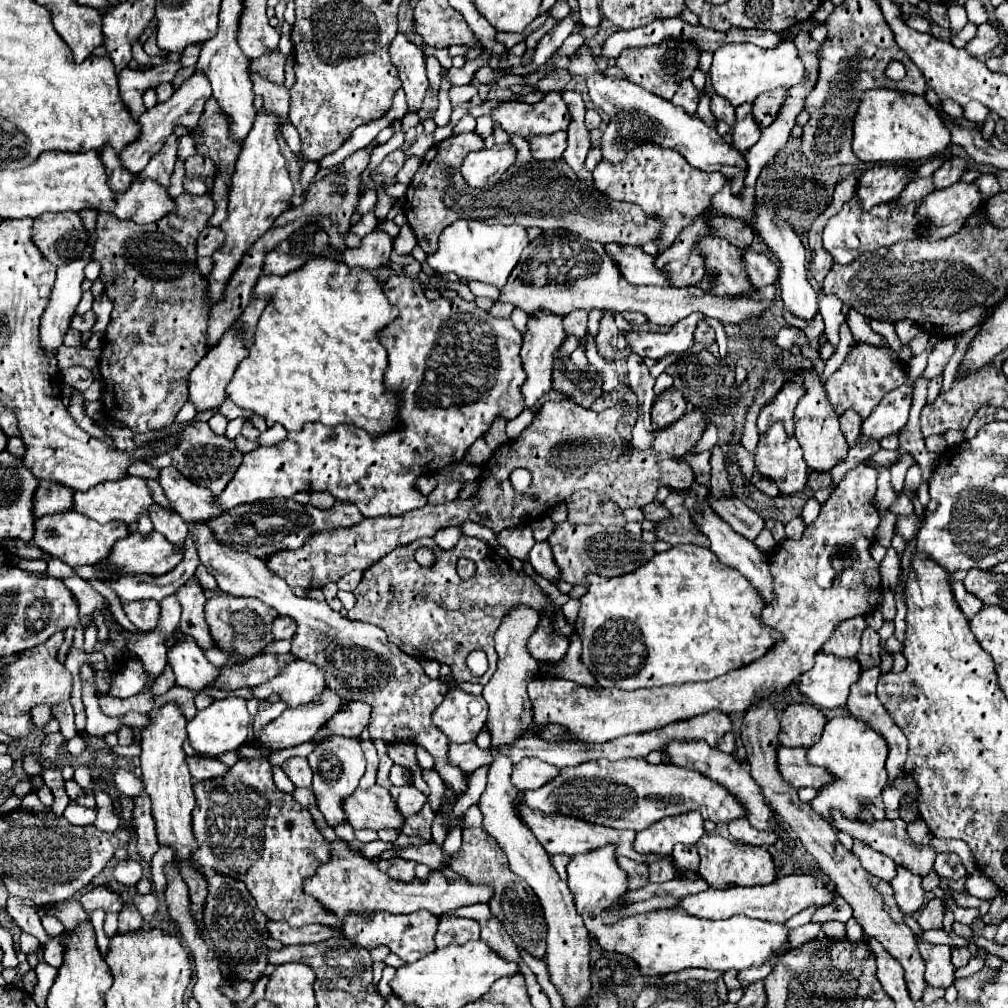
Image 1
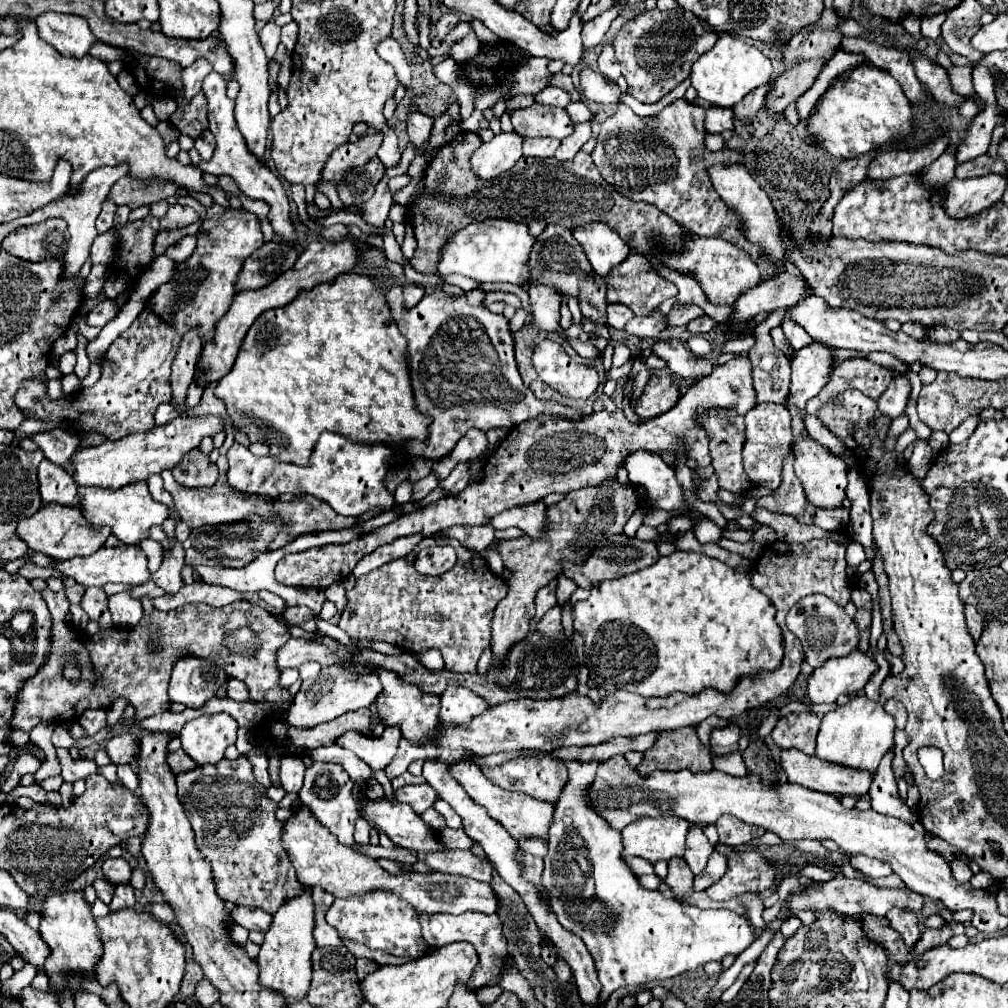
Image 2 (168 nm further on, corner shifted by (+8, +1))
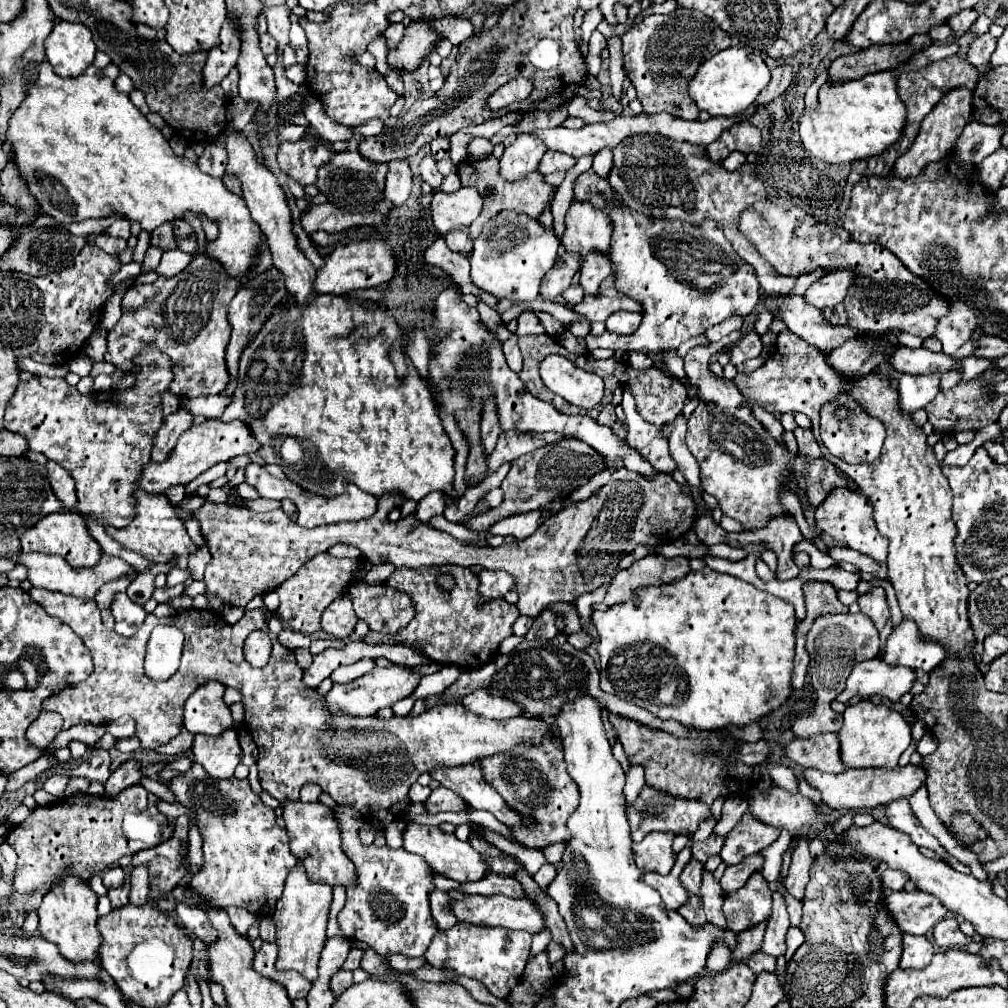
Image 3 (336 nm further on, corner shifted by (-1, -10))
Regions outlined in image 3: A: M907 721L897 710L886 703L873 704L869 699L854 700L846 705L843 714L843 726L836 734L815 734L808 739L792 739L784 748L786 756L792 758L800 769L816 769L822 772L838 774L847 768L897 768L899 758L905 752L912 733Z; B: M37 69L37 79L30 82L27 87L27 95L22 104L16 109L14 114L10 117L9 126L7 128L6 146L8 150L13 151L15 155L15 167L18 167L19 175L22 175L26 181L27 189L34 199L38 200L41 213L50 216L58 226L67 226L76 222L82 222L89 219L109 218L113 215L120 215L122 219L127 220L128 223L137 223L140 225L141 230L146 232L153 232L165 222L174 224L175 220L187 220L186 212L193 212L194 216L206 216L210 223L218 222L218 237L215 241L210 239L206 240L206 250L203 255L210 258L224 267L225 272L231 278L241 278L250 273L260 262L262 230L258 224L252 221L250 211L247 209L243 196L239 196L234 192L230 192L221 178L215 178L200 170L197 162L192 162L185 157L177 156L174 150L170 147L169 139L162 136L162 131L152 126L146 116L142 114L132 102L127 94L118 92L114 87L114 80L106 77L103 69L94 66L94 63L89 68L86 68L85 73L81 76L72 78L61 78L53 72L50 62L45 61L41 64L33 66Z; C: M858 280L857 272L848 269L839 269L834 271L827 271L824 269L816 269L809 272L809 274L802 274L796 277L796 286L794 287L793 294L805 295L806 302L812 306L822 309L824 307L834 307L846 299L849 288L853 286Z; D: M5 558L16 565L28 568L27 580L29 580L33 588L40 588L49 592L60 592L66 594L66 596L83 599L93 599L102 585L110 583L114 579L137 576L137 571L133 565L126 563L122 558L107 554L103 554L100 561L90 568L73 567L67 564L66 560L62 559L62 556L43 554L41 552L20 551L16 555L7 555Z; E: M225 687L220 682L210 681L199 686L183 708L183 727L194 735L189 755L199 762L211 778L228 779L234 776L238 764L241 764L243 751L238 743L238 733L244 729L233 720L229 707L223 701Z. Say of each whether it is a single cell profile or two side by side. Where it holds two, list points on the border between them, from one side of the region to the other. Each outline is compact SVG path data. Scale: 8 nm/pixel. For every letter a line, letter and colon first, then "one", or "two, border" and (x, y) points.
A: two, border (837, 734), (840, 759), (847, 767)
B: one
C: two, border (828, 272), (815, 280), (805, 290), (805, 294)
D: one
E: two, border (237, 733), (230, 728), (219, 735), (201, 733), (194, 735)

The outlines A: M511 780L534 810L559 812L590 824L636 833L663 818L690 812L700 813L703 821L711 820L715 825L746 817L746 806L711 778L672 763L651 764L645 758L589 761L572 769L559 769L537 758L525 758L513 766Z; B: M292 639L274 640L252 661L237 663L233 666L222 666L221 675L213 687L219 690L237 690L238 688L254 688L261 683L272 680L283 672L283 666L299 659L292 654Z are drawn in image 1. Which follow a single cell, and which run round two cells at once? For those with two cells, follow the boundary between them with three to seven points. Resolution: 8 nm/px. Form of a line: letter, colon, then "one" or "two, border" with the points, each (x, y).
A: two, border (561, 769), (559, 775), (544, 786), (533, 790), (528, 789), (522, 793)
B: two, border (290, 652), (275, 653), (261, 654)

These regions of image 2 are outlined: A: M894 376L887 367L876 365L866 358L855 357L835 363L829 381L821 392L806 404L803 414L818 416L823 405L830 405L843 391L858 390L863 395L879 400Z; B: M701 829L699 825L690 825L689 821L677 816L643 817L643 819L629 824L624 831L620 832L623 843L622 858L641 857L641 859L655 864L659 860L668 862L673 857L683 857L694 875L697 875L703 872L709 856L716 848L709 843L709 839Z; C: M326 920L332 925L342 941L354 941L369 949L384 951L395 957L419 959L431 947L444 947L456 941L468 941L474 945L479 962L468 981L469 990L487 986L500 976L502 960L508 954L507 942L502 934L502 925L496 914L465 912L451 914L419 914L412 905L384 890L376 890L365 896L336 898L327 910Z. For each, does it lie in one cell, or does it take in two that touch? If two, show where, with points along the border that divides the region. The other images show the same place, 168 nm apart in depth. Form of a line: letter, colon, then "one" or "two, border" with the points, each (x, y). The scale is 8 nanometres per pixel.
A: one
B: two, border (691, 825), (685, 836), (683, 856)
C: two, border (420, 914), (418, 922), (421, 927), (421, 935), (430, 946)

